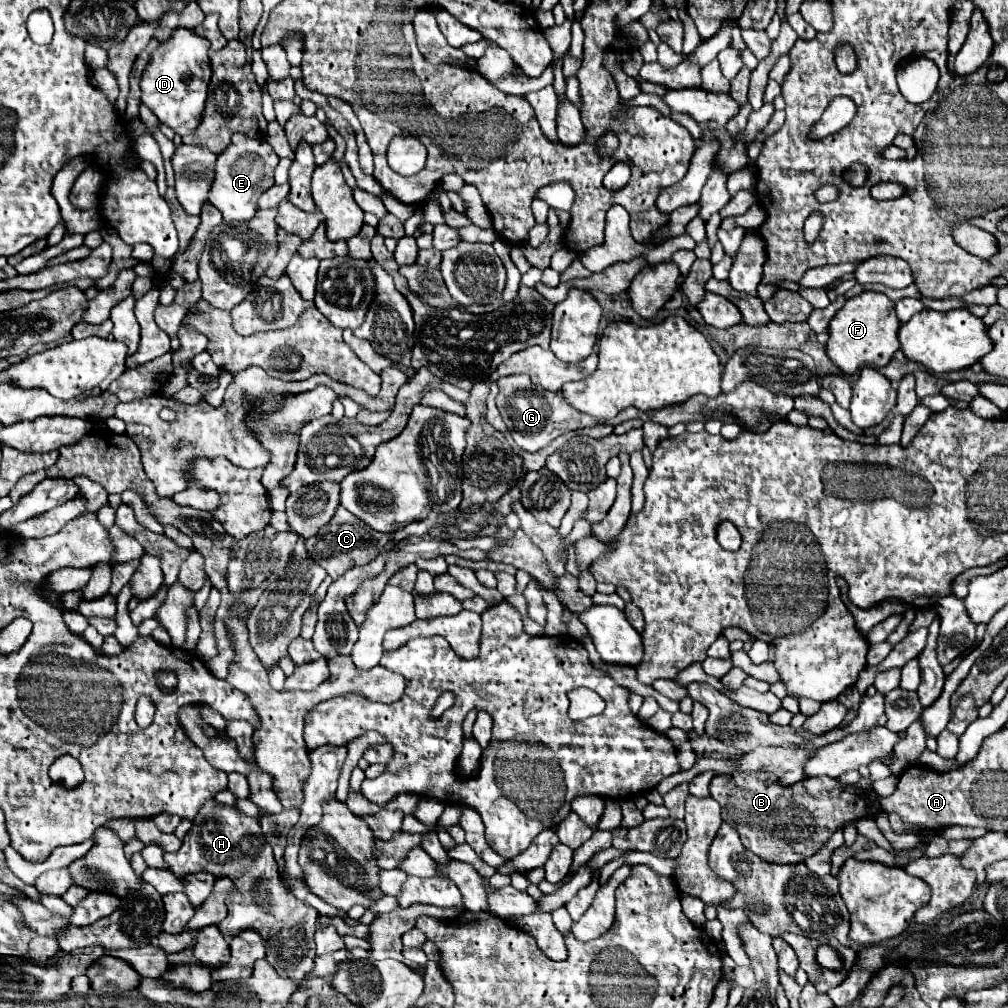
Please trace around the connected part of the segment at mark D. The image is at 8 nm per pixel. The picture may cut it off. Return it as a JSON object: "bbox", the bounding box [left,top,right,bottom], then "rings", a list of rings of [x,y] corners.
{"bbox":[142,29,210,135],"rings":[[[174,29],[170,39],[160,43],[160,47],[152,53],[150,63],[142,73],[142,103],[158,117],[160,123],[166,123],[178,135],[194,133],[196,125],[200,123],[200,113],[204,109],[210,81],[208,49],[208,41],[204,41],[204,37],[196,35],[194,31]]]}

